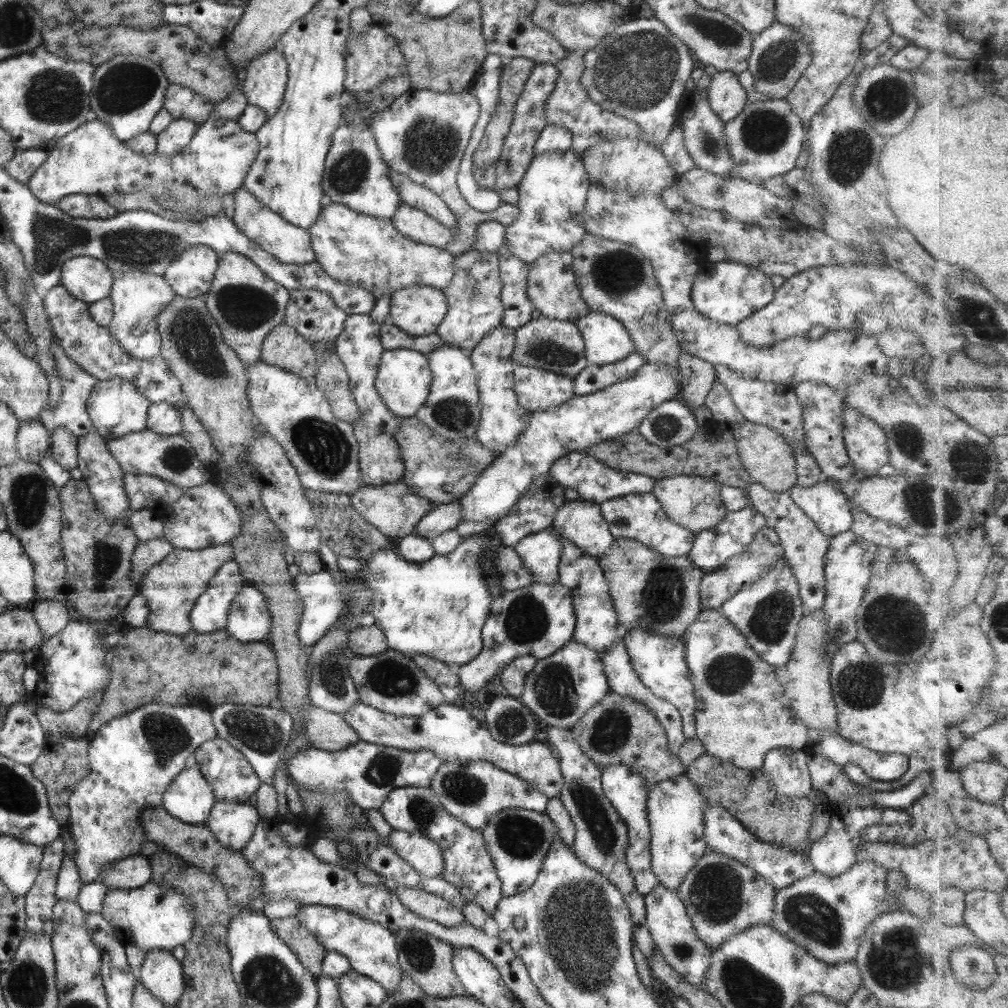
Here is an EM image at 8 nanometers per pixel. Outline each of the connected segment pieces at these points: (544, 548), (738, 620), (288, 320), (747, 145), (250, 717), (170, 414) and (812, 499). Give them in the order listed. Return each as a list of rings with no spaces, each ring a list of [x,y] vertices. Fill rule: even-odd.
[[[550,530],[526,535],[514,547],[536,584],[559,582],[562,545]]]
[[[786,559],[776,560],[764,578],[743,586],[730,600],[723,602],[719,610],[746,637],[751,649],[764,662],[776,668],[788,662],[803,612],[799,586]]]
[[[289,291],[284,324],[309,341],[332,341],[340,335],[348,315],[334,305],[326,292]]]
[[[785,98],[748,102],[736,118],[725,122],[724,127],[735,176],[758,185],[767,185],[768,181],[774,177],[784,177],[796,166],[798,155],[802,152],[802,145],[806,143],[806,133],[807,124],[793,112],[790,103]]]
[[[224,703],[211,710],[211,719],[217,736],[236,747],[250,763],[261,784],[274,785],[274,772],[281,762],[293,731],[292,717],[273,706],[254,706],[242,703]]]
[[[167,402],[151,403],[147,412],[147,429],[163,436],[179,435],[182,429],[181,412]]]
[[[823,473],[814,486],[794,485],[790,490],[792,500],[816,523],[825,534],[834,536],[851,530],[853,516],[849,500]]]

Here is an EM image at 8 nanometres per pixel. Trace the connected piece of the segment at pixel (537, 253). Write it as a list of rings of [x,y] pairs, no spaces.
[[[572,148],[566,152],[550,151],[546,154],[534,156],[533,161],[524,173],[523,179],[516,186],[519,190],[519,203],[517,205],[519,215],[510,226],[507,226],[503,247],[529,264],[547,252],[554,252],[555,250],[571,252],[573,245],[578,244],[587,233],[583,218],[587,192],[591,183],[589,174],[586,174],[581,155],[576,154]]]

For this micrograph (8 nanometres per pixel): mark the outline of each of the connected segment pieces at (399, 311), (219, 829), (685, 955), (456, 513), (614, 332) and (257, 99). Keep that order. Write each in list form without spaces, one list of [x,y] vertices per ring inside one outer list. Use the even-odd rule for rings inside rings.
[[[415,285],[393,292],[390,319],[408,337],[422,337],[437,332],[449,308],[443,290]]]
[[[218,799],[206,823],[220,845],[241,852],[254,836],[260,819],[252,800],[232,803]]]
[[[661,884],[655,886],[650,894],[644,895],[644,898],[646,922],[658,952],[687,983],[697,986],[706,978],[712,962],[712,950],[696,936],[686,906],[674,890],[668,890]]]
[[[459,501],[446,503],[445,505],[442,503],[435,504],[434,508],[418,521],[412,533],[431,541],[435,536],[447,530],[456,529],[458,524],[463,521]]]
[[[590,311],[575,324],[584,339],[588,365],[614,364],[634,353],[632,338],[616,318]]]
[[[278,46],[247,63],[240,88],[249,104],[261,108],[269,119],[283,103],[287,74],[287,62]]]

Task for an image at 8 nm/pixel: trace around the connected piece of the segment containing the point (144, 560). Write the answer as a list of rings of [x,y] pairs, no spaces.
[[[163,536],[146,542],[139,541],[131,558],[132,572],[130,572],[131,581],[138,586],[136,594],[140,595],[139,585],[143,581],[142,577],[146,575],[146,571],[162,562],[162,559],[166,558],[166,555],[174,549]]]

